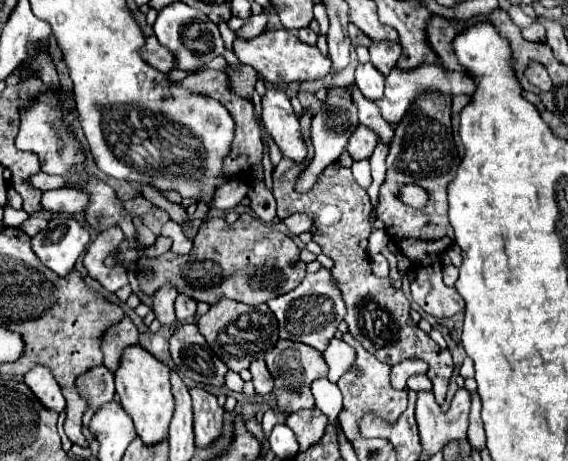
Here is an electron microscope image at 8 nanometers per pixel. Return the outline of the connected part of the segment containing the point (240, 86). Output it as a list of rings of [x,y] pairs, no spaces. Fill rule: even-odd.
[[[241,66],[239,70],[225,70],[229,74],[229,84],[231,88],[239,94],[239,96],[251,96],[255,90],[255,82],[257,82],[257,74],[251,66]]]

